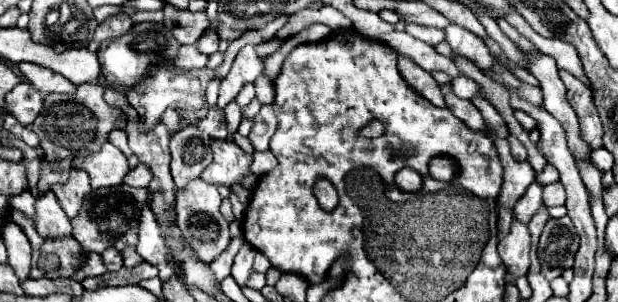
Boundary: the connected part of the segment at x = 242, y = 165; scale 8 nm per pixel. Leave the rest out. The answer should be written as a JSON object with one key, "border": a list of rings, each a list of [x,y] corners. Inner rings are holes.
{"border":[[[213,140],[213,162],[201,174],[201,178],[209,184],[233,186],[241,184],[243,176],[249,176],[253,156],[243,152],[233,140]]]}

